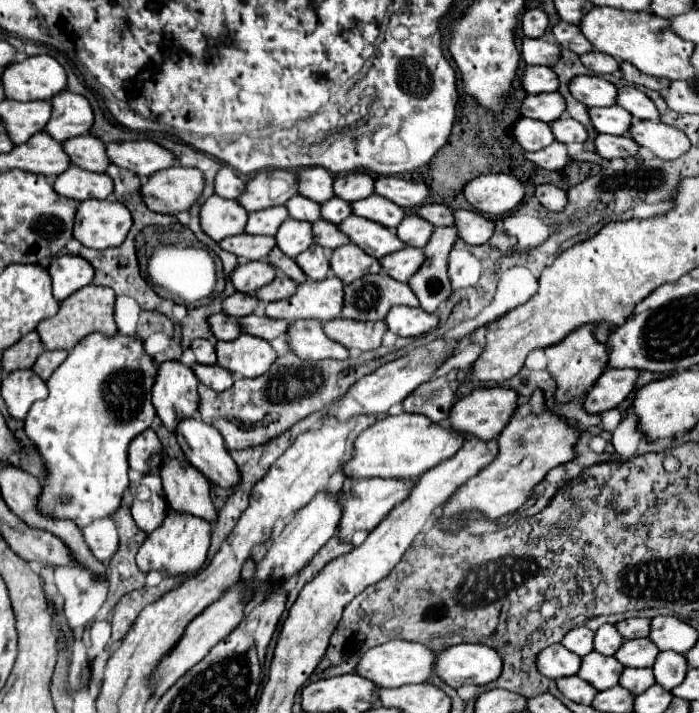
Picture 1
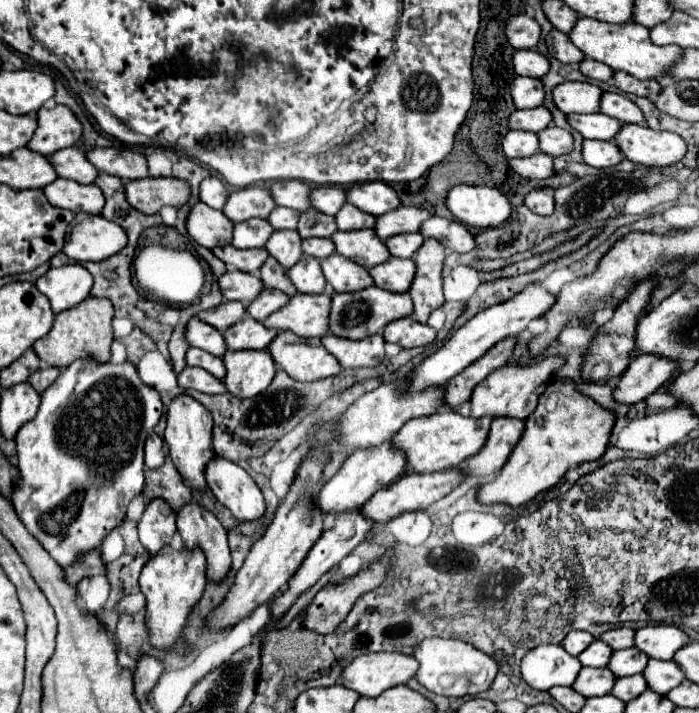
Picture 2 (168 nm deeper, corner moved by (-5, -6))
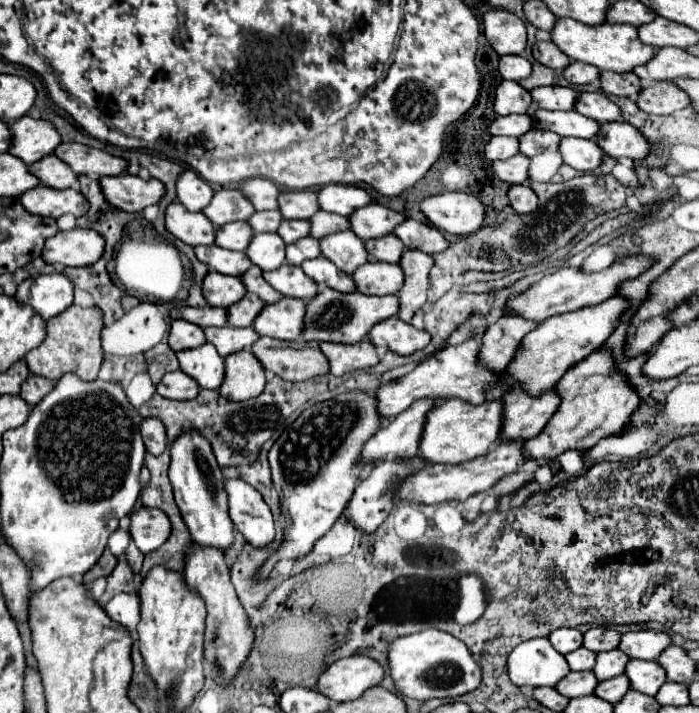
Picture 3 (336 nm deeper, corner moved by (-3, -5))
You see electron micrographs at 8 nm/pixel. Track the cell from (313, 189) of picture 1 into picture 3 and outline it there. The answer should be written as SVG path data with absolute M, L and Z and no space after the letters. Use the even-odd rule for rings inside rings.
M248 179L246 183L242 183L240 191L242 195L246 195L246 199L250 199L256 211L278 209L278 187L268 179Z

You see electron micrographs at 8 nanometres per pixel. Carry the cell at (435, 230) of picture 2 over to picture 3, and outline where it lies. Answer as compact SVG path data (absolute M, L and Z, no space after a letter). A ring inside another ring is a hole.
M414 219L402 221L396 229L394 235L404 243L406 249L418 249L422 253L438 253L448 247L448 241L442 237L442 233L436 227L424 225Z

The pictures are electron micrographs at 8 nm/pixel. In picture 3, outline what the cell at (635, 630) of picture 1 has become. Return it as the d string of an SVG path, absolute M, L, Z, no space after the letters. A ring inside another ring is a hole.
M592 627L584 633L584 645L586 649L594 653L602 651L612 651L620 643L620 633L614 629L604 629L604 627Z

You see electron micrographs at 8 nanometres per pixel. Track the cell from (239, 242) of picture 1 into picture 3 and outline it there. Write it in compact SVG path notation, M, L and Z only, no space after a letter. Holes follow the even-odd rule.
M198 245L198 247L194 247L194 253L196 253L198 261L202 261L210 269L214 269L218 273L224 273L224 275L240 277L250 267L250 259L246 257L246 253L228 251L228 249L216 247L216 245L208 245L208 247Z

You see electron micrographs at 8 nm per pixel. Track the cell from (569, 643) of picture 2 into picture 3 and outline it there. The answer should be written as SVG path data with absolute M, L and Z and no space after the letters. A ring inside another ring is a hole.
M556 629L548 635L548 641L552 643L552 647L558 653L566 655L566 653L582 647L582 633L578 629Z

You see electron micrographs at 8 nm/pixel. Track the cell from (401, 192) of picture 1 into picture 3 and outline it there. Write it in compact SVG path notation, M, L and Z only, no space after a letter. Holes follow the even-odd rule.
M326 185L316 193L318 209L338 215L350 215L352 211L372 203L372 197L358 187L352 185Z

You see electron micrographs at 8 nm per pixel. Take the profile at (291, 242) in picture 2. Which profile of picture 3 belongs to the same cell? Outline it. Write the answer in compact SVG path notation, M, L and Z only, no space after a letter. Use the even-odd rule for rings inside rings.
M254 233L254 239L244 253L252 265L260 267L262 271L272 271L284 263L286 243L282 243L278 233Z

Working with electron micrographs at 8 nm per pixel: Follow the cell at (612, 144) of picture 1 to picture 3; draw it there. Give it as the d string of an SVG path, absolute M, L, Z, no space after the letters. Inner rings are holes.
M574 137L560 139L558 153L566 165L582 173L594 171L602 163L602 157L604 157L602 149L594 141L574 139Z

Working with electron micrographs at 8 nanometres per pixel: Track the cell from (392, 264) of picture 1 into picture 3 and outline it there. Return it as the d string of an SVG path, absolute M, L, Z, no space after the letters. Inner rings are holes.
M368 261L352 275L356 291L364 295L396 295L404 283L400 265Z

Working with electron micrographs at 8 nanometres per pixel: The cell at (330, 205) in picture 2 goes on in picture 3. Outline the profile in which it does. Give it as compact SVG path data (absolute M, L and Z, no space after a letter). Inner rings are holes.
M282 189L278 195L278 211L282 211L284 219L310 219L318 211L316 193Z

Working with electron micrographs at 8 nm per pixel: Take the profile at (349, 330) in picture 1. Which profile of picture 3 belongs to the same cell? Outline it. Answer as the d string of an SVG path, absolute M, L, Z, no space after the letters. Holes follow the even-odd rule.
M368 339L354 345L320 343L320 349L330 361L330 373L336 377L356 371L356 369L370 369L380 361L374 345Z

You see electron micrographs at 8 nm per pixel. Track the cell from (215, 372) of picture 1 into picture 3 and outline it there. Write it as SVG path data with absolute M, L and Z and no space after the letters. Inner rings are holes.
M172 371L166 373L160 383L156 385L156 393L166 397L166 399L174 399L174 401L186 401L186 399L194 399L198 395L200 387L194 385L194 379L190 379L186 373L182 371Z

